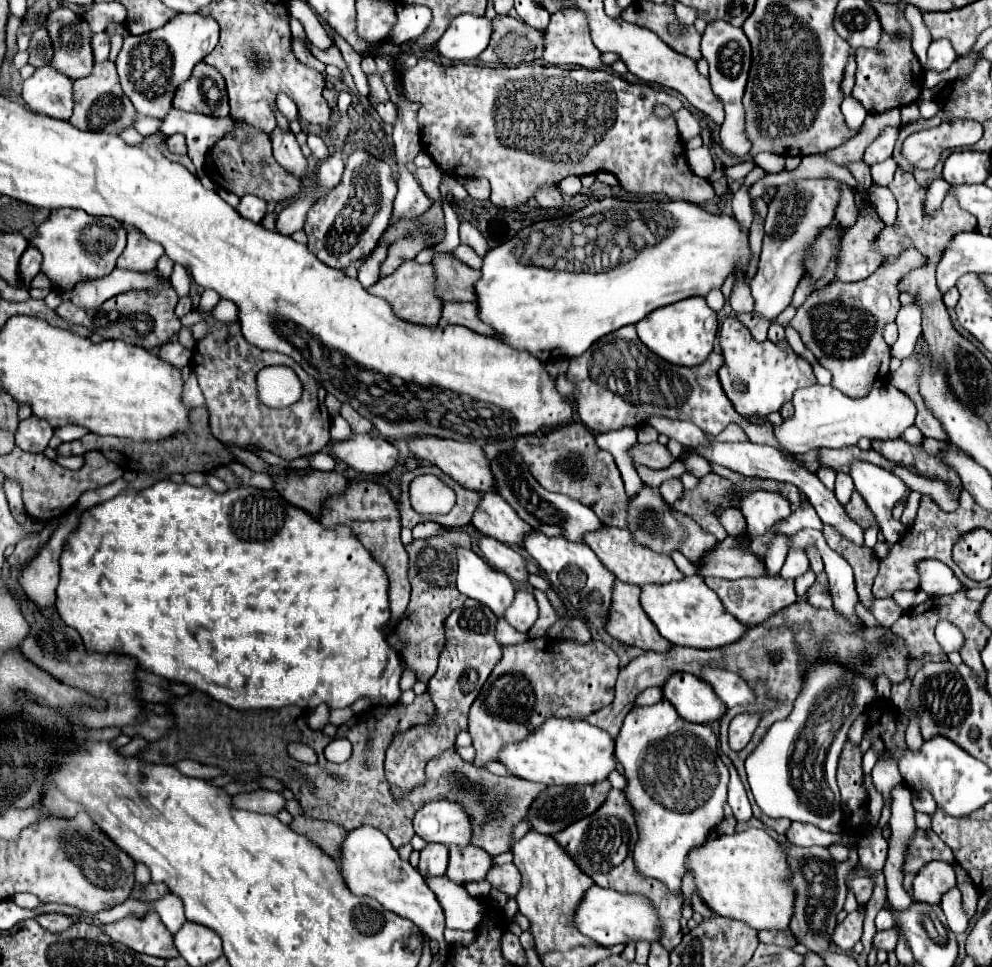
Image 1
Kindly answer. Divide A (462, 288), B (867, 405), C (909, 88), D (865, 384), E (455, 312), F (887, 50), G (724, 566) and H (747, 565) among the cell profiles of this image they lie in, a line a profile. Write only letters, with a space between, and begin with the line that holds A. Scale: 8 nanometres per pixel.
A
B
C F
D
E
G H

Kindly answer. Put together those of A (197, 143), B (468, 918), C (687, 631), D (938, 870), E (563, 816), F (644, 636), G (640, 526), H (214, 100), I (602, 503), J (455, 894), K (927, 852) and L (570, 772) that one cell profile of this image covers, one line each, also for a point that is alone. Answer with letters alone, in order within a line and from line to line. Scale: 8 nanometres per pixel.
A
B J
C
D
E
F
G
H
I
K
L

